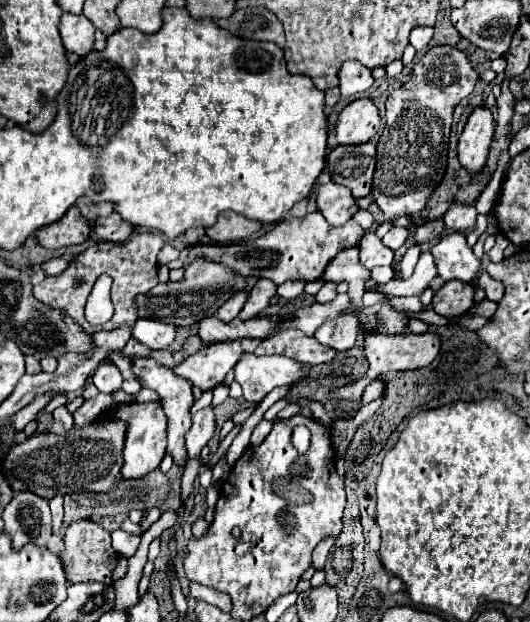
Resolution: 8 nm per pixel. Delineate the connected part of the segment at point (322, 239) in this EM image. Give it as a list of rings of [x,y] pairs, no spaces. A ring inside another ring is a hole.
[[[315,211],[307,213],[303,219],[291,219],[291,221],[279,221],[275,229],[269,233],[255,237],[255,239],[243,239],[243,241],[233,241],[233,243],[215,243],[215,245],[205,245],[197,243],[189,247],[189,261],[191,265],[195,259],[205,257],[207,261],[219,263],[227,269],[231,269],[235,275],[257,275],[271,279],[273,283],[281,285],[289,279],[301,279],[301,281],[313,281],[319,279],[321,273],[325,271],[327,263],[345,247],[353,247],[359,243],[363,235],[363,229],[355,221],[347,221],[341,227],[333,227],[325,221],[325,217]]]

